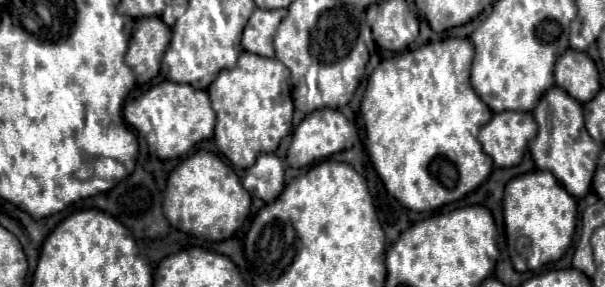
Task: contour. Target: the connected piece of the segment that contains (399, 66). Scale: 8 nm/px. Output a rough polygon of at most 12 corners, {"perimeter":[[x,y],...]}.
{"perimeter":[[474,48],[382,60],[360,106],[388,194],[426,212],[492,172]]}

